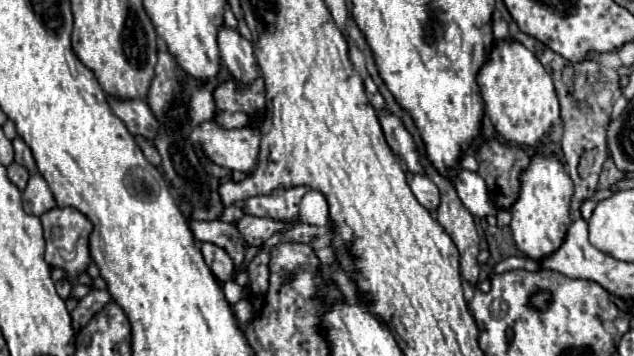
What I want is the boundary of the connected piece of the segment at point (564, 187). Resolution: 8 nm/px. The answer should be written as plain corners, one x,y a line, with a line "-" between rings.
534,155
530,167
522,173
522,189
518,201
512,205
512,235
516,247
532,261
542,261
560,243
564,243
566,229
570,225
570,199
572,199
572,181
564,165
556,155

